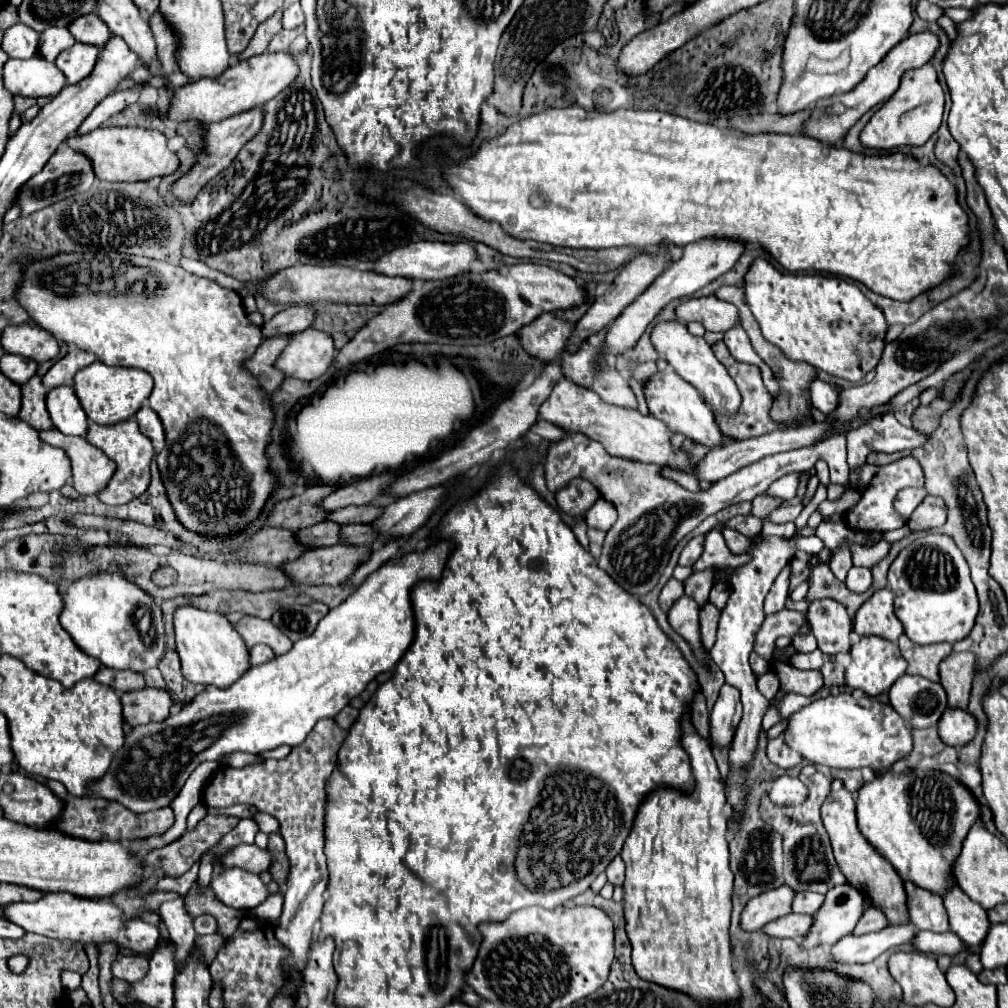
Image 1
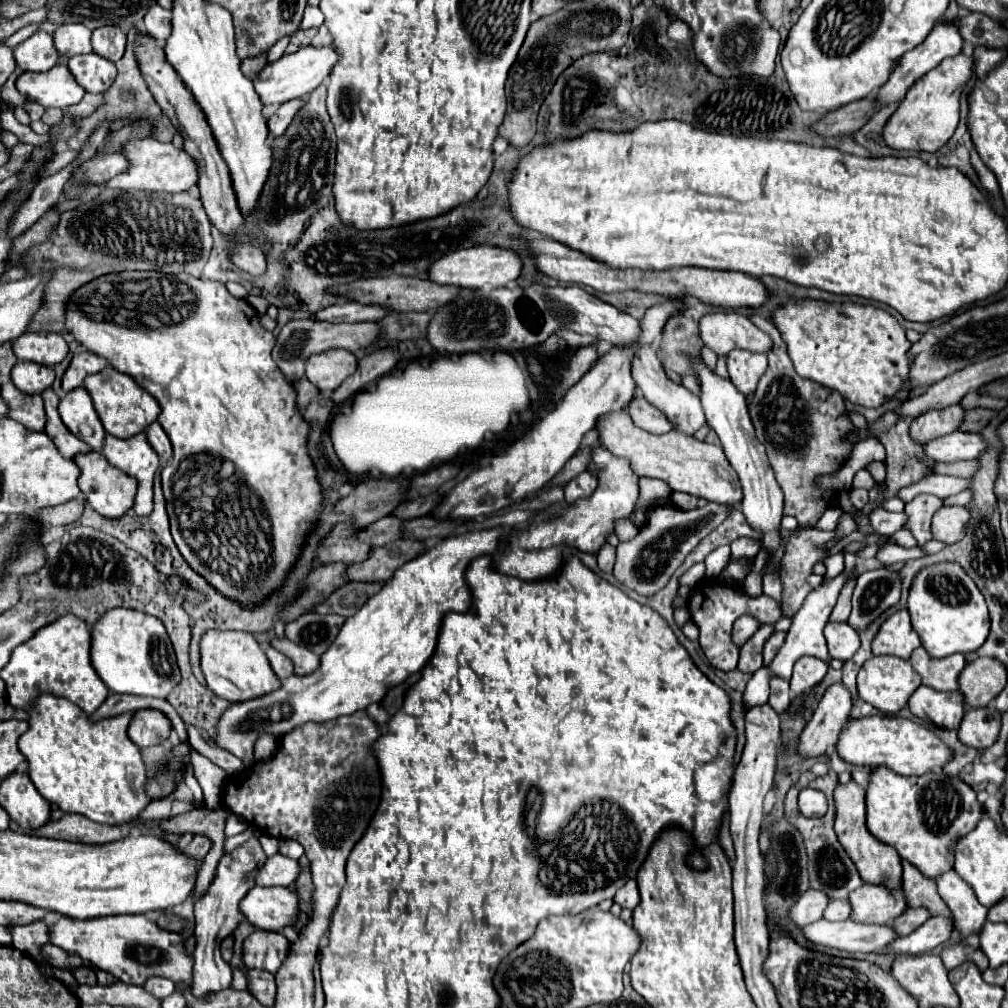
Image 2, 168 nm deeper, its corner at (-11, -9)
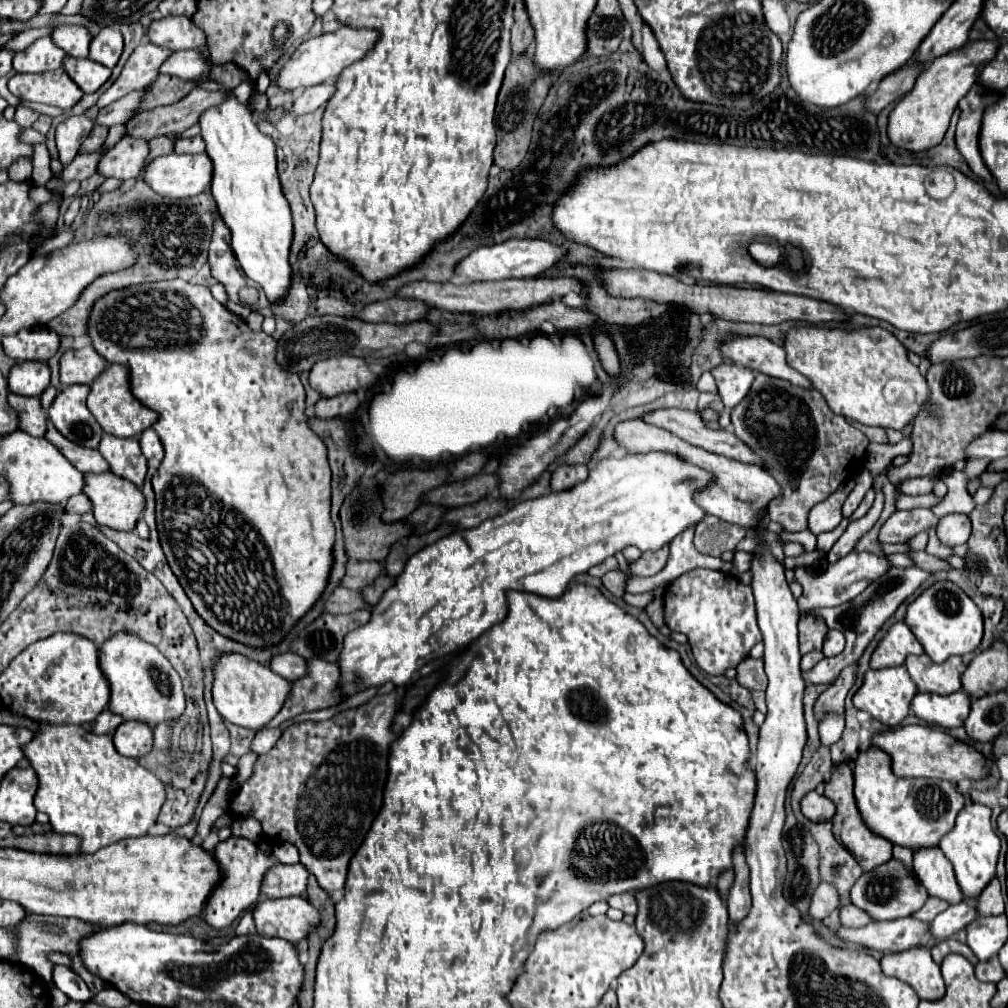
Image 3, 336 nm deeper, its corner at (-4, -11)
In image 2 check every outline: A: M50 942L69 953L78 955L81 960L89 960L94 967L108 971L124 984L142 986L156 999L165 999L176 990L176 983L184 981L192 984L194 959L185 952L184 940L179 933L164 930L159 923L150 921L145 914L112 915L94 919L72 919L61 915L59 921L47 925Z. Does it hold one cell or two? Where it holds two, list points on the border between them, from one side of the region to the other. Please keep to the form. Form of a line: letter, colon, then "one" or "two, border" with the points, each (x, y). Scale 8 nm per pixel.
A: two, border (175, 984), (165, 976), (153, 974), (143, 982), (142, 986)

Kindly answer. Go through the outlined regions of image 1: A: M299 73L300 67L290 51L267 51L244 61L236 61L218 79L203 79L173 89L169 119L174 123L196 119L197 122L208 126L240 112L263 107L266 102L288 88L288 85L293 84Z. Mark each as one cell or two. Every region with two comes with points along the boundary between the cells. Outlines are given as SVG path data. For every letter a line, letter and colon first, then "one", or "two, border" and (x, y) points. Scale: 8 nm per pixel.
A: one

